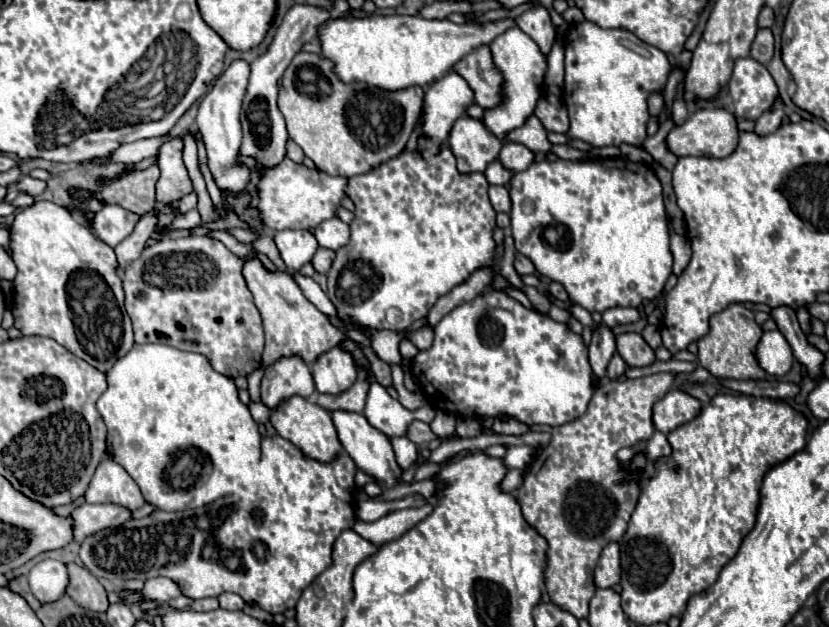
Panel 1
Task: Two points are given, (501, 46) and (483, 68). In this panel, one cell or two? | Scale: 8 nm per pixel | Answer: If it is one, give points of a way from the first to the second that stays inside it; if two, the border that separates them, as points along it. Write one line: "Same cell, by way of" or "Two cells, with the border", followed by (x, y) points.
Two cells, with the border (484, 109), (494, 108), (499, 103), (499, 100), (501, 100), (503, 83), (501, 73), (495, 68), (495, 65), (493, 64), (490, 45)

